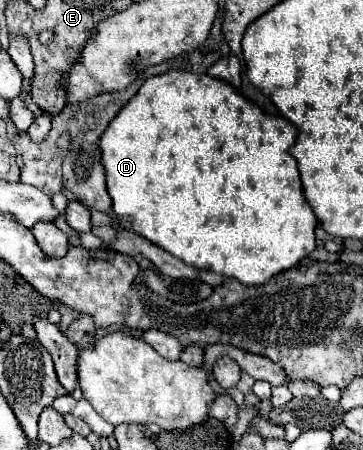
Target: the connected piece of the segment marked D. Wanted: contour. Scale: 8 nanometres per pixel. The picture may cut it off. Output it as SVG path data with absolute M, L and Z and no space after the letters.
M168 71L156 77L150 77L144 81L138 93L128 101L128 105L122 107L122 111L110 121L108 129L104 131L100 139L108 193L112 197L112 209L122 219L130 219L132 229L136 229L136 233L140 233L142 237L148 237L148 241L152 241L154 245L160 245L162 249L182 259L184 263L196 269L206 269L206 271L214 271L226 277L234 277L244 285L262 285L264 281L272 279L276 273L296 267L316 247L314 229L318 225L318 219L304 197L298 163L288 151L296 143L296 137L298 137L298 129L288 119L266 115L258 105L254 105L252 101L236 93L236 89L228 85L226 81L222 83L220 79L214 79L206 73L198 75L198 73L188 73L188 71Z

